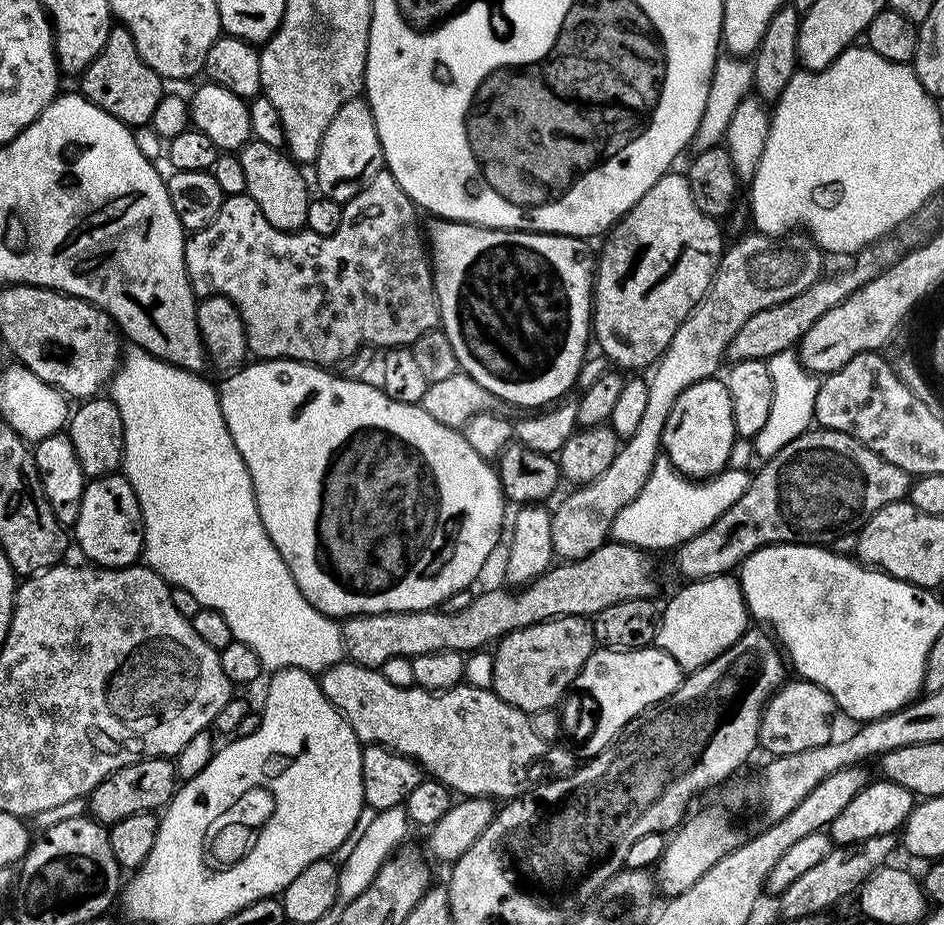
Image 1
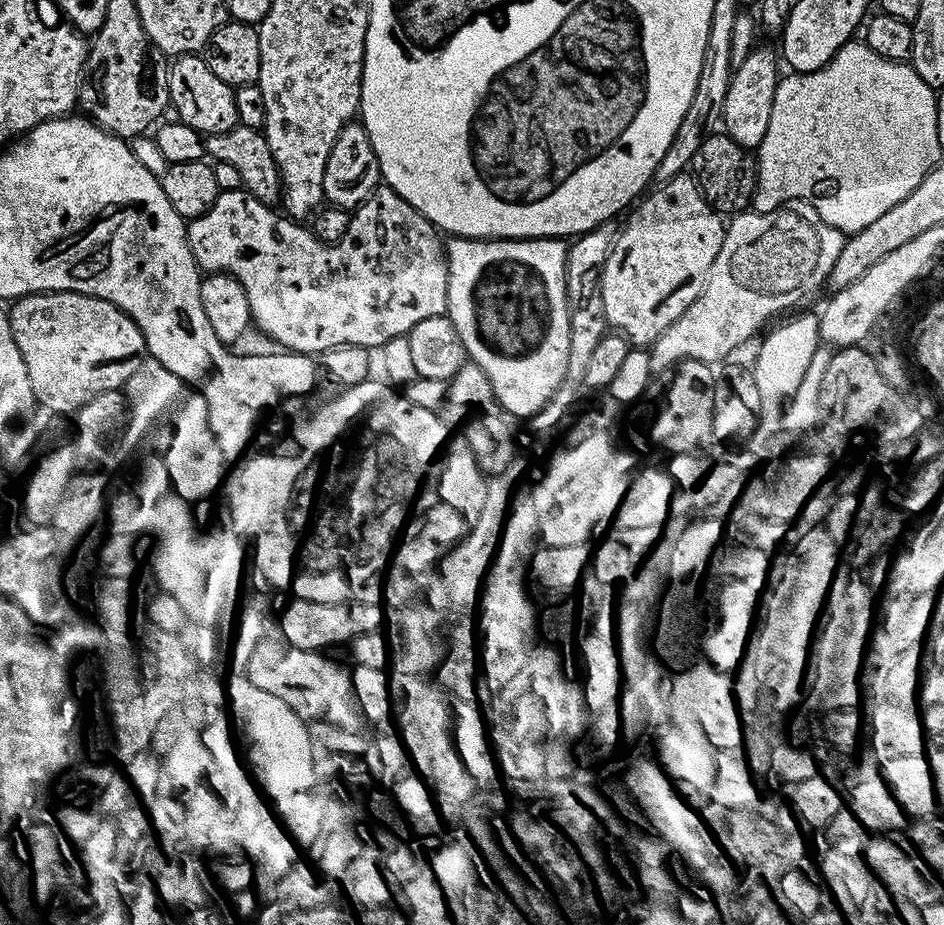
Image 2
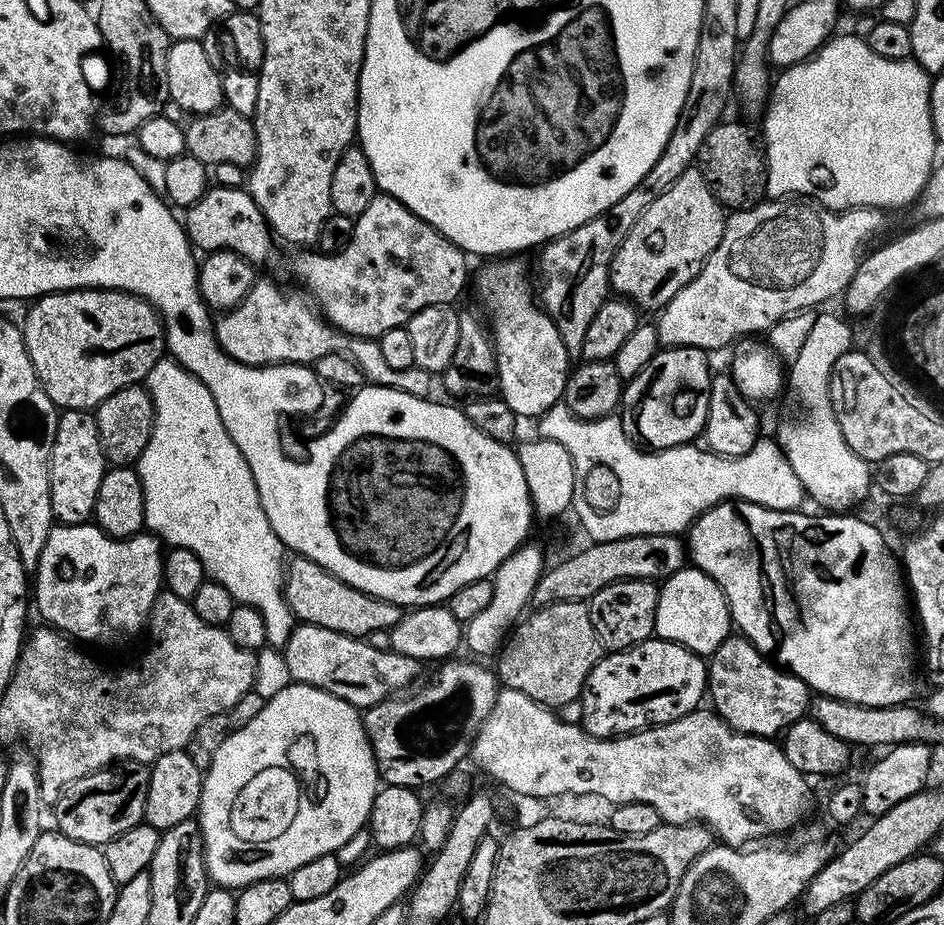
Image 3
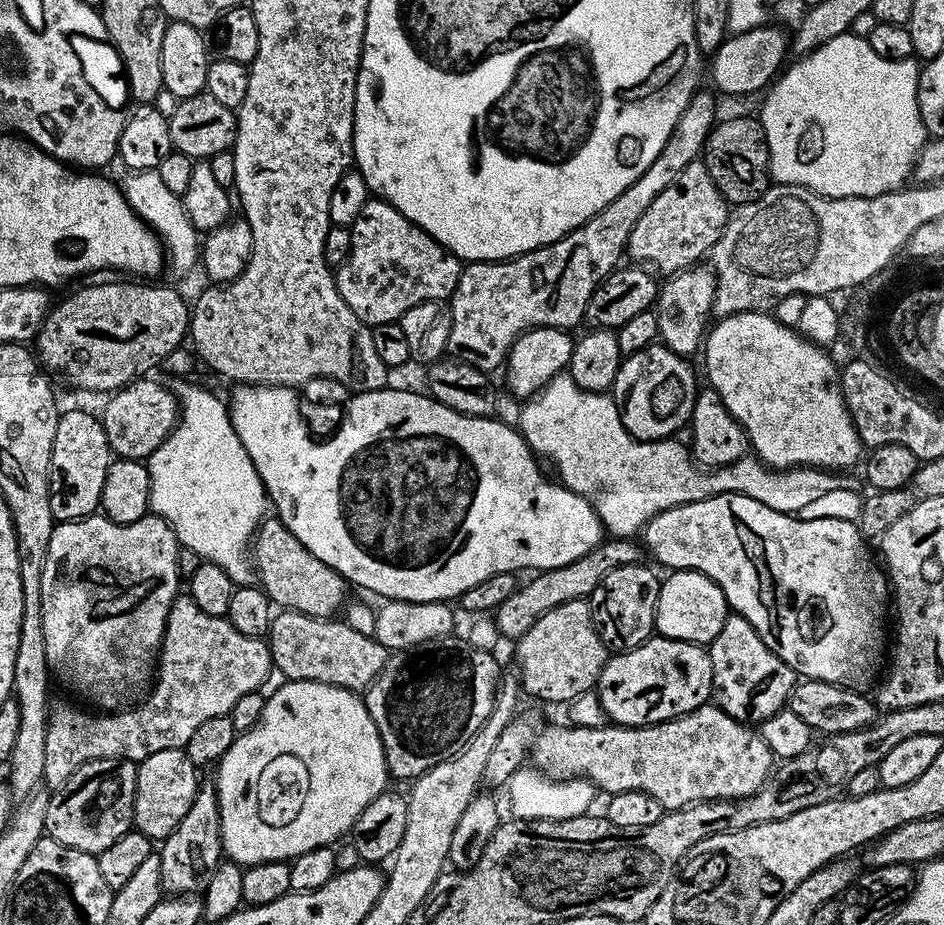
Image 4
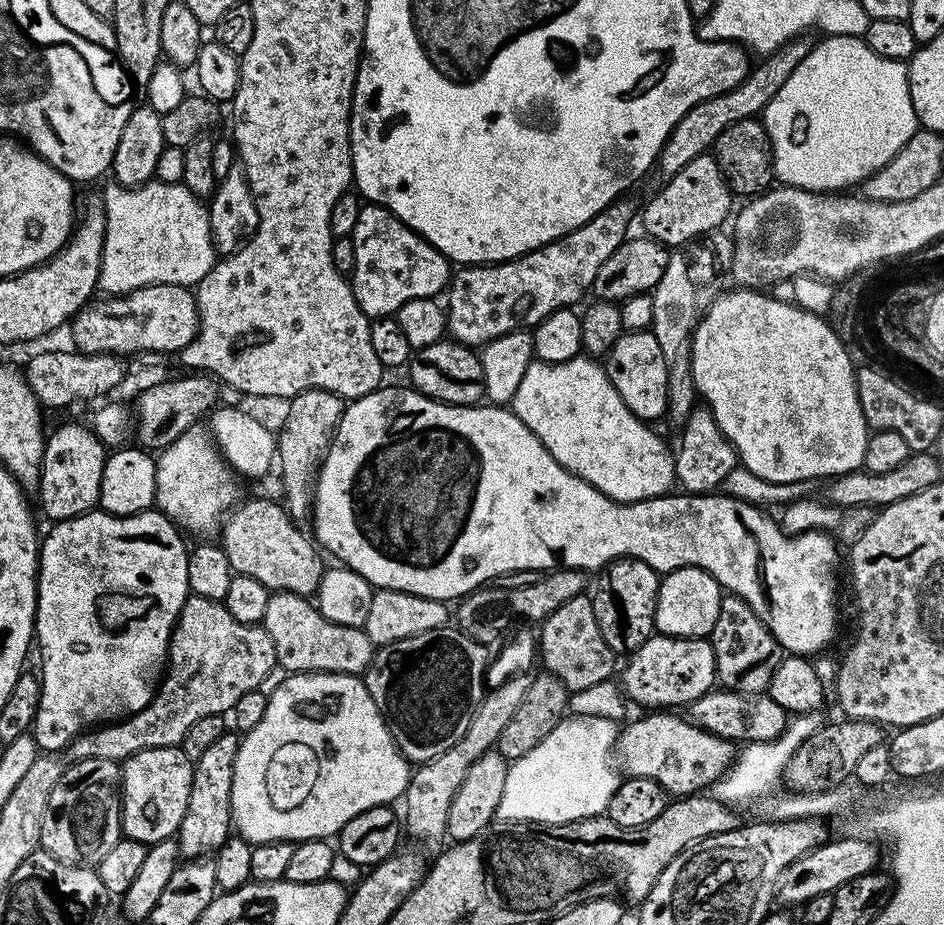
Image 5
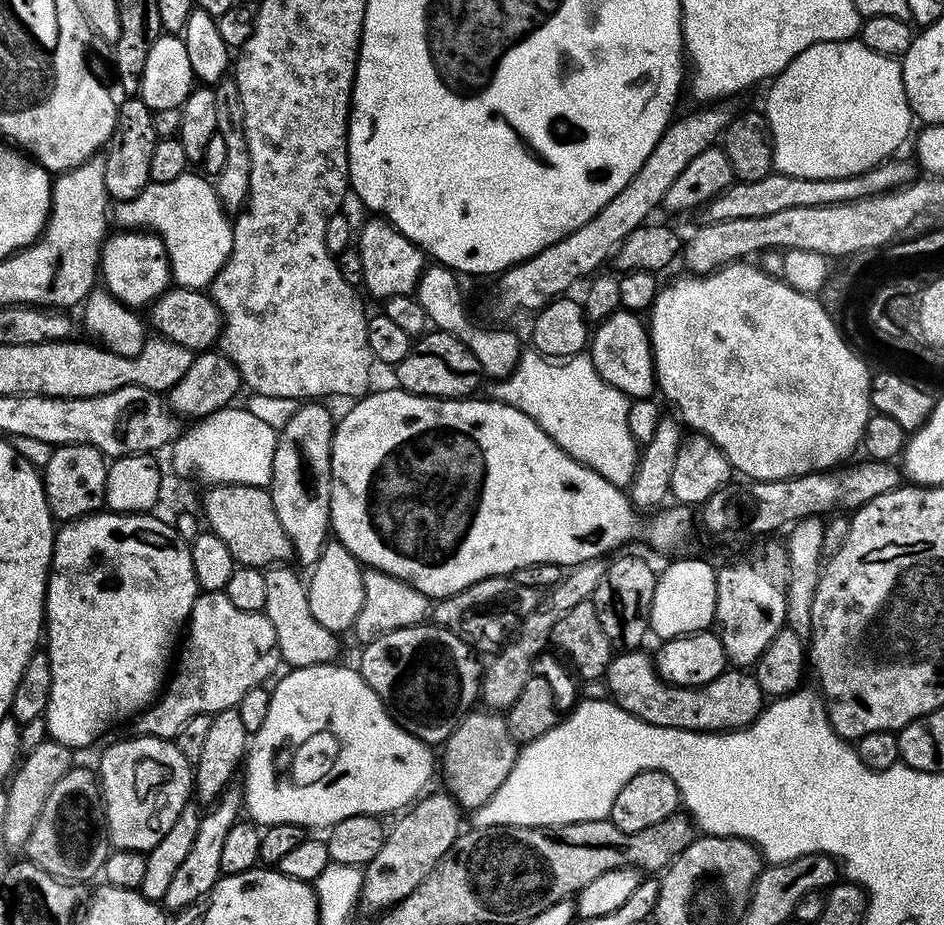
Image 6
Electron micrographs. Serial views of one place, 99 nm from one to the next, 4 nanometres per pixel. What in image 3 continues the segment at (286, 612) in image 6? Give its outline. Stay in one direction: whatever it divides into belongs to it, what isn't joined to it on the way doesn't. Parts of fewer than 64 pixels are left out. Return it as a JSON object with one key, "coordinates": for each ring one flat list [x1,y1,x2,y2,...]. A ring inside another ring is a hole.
{"coordinates":[[303,622,293,627,290,638,284,643,284,668,292,675,291,679,297,684,309,684,315,688,326,690,346,702,350,702,357,710,363,710,382,702,386,697,407,689,422,668,421,661,406,658,402,654,388,650,376,650,370,646,367,639,359,636,338,634,334,630,326,630,322,626,314,626]]}

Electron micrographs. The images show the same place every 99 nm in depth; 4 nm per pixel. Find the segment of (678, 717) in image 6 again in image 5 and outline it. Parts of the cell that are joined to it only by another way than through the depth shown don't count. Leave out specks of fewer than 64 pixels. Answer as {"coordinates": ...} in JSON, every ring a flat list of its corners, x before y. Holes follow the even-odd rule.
{"coordinates":[[713,690,702,694,702,698,687,705,686,716,698,727,705,728,715,736,721,736,723,740,744,740,740,742,745,745,777,740,787,728,790,719,789,712,778,706,778,702,774,702,774,698,767,694,747,696,731,690]]}

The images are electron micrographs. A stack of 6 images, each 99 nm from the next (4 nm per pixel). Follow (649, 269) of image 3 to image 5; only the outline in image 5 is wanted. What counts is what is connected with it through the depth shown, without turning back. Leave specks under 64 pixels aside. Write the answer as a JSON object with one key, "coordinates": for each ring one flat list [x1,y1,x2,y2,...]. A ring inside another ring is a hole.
{"coordinates":[[705,154,686,162,686,166,682,166,682,170,678,170,678,174,667,177,665,184,668,185,644,208,643,231,653,240,658,241,659,244,679,246,688,244,691,240,698,240,708,232,717,231,723,225,720,223,727,218,728,211,730,211,729,216,733,211,734,194,728,189,728,184,724,181,724,175,718,166,715,155]]}

